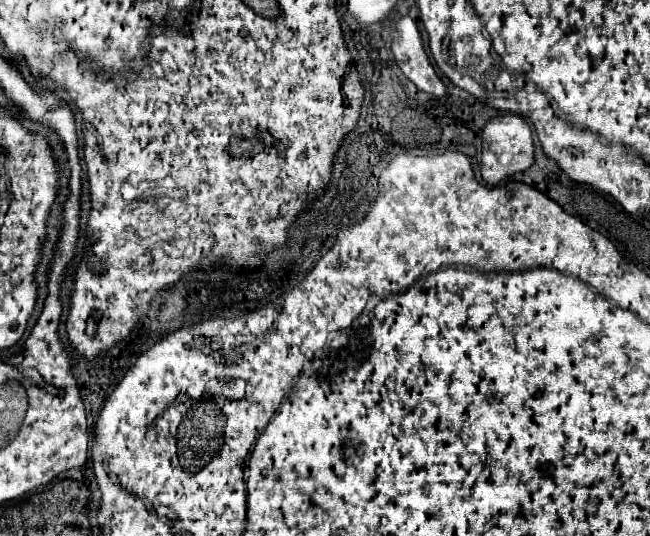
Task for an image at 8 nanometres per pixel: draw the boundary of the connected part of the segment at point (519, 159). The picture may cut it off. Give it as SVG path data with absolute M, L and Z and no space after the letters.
M500 115L486 123L482 131L482 179L488 185L498 185L506 177L528 169L534 163L534 143L530 125L520 115Z

